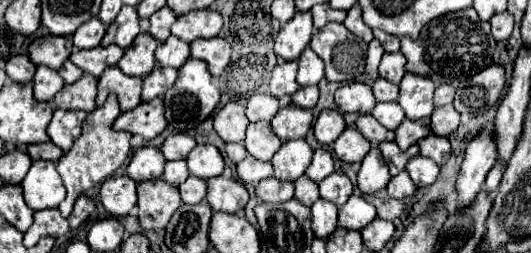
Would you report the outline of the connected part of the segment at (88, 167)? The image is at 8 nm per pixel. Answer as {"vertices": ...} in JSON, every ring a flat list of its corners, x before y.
{"vertices":[[108,95,106,103,102,107,96,107,92,113,86,115,84,119,84,127,82,127,82,135,74,141,72,149,66,151,60,161,56,163,56,169,64,181,64,187,68,191,66,199,58,205,60,213,64,217,68,217,72,213,72,205,74,201,88,189,92,189,94,185,102,183,104,179,108,179,128,157,130,153,130,133,124,133,124,131,114,131,112,129,112,123,114,119,120,115,120,109,118,109,118,101,116,101,116,95]]}

